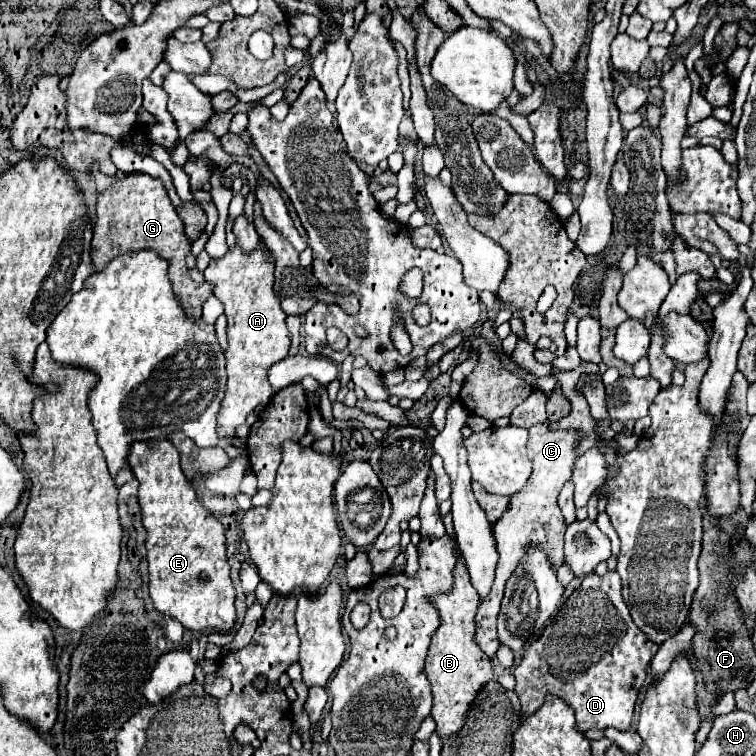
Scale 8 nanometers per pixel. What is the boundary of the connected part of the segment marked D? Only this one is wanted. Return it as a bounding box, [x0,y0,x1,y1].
[513,571,659,733]

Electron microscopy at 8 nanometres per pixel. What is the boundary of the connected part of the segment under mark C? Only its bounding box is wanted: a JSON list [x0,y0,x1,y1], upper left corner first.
[475,423,581,657]

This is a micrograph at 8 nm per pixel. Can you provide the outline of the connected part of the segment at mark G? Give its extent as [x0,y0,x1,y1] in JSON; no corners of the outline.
[93,173,211,317]

